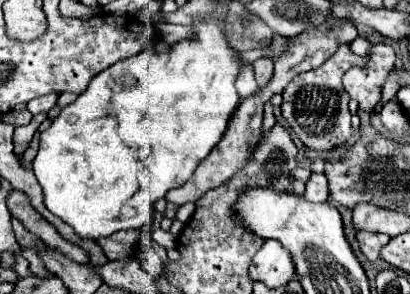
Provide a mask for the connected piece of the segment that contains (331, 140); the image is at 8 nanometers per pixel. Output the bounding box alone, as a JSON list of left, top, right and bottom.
[281,45,367,153]

